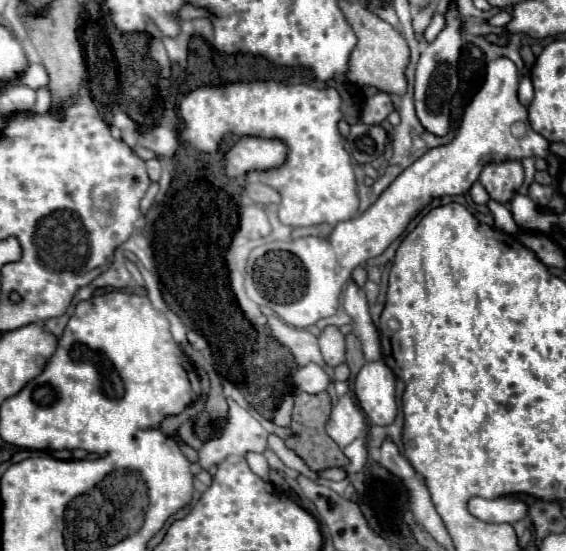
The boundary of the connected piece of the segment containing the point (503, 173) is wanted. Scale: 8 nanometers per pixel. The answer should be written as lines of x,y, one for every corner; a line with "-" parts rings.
519,160
491,162
483,168
479,182
487,188
493,200
501,204
509,204
513,194
523,184
523,166

